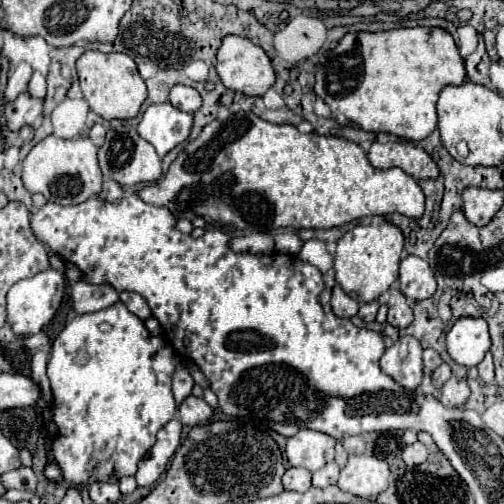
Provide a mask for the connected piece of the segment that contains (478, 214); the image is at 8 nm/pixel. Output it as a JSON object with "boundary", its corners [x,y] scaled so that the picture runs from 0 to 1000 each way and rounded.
{"boundary":[[[931,369],[919,381],[919,425],[942,448],[962,448],[998,405],[998,377],[966,377]]]}

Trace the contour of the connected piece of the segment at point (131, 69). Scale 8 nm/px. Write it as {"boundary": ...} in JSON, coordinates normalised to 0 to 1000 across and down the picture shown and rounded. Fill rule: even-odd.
{"boundary":[[[173,99],[153,119],[153,147],[177,214],[208,238],[268,234],[280,218],[284,198],[292,194],[292,175],[272,143],[272,127],[252,107],[204,107],[192,99]]]}

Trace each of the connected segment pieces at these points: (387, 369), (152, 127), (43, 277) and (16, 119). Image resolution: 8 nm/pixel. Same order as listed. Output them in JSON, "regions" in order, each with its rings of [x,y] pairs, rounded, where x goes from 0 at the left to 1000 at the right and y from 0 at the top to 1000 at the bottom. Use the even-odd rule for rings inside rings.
{"regions":[[[[792,667],[792,675],[756,706],[756,734],[808,774],[823,774],[839,750],[835,683],[819,667]]],[[[323,202],[292,210],[272,250],[272,262],[280,274],[308,290],[315,310],[327,310],[335,298],[375,274],[379,246],[379,226],[343,214],[335,202]]],[[[105,532],[77,540],[65,552],[38,556],[34,563],[26,563],[14,583],[14,639],[26,647],[26,659],[38,667],[81,659],[81,651],[93,647],[101,631],[109,627],[125,595],[125,583],[129,583],[129,548],[125,540],[105,536]]],[[[54,179],[42,183],[30,198],[10,206],[10,226],[22,258],[42,258],[54,246],[65,246],[73,230],[81,230],[85,198],[62,190]]]]}

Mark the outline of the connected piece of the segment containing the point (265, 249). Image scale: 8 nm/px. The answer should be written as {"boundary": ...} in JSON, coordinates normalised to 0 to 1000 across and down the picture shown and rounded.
{"boundary":[[[502,460],[494,468],[478,468],[458,476],[458,492],[466,500],[498,500],[498,504],[538,504],[546,496],[546,472],[538,464]]]}

